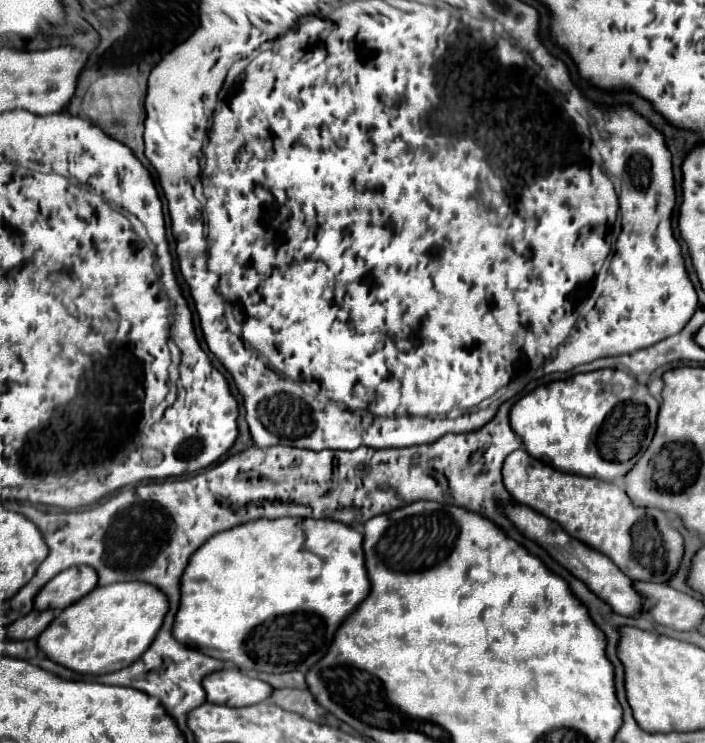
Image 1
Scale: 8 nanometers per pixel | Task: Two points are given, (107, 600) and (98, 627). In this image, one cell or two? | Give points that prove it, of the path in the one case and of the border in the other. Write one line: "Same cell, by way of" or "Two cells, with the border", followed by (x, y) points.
Same cell, by way of (103, 614)

